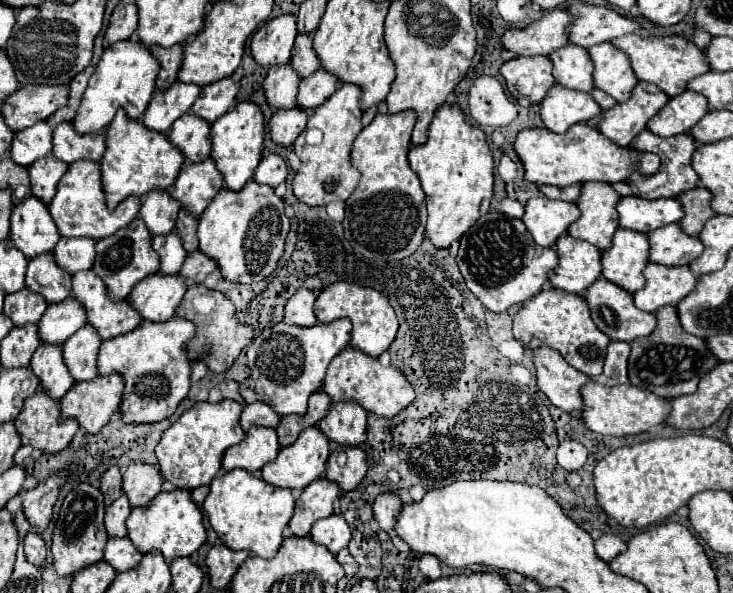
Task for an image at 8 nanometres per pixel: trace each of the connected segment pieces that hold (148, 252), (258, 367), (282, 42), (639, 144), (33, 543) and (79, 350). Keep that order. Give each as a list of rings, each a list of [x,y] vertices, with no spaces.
[[[133,219],[127,227],[97,241],[97,245],[95,245],[97,257],[93,263],[93,271],[95,271],[95,275],[99,275],[103,279],[105,287],[107,287],[107,295],[113,301],[125,299],[141,279],[157,273],[157,265],[159,265],[157,253],[153,253],[149,231],[143,225],[145,223],[141,219]]]
[[[333,321],[329,325],[317,323],[311,329],[297,329],[295,325],[277,323],[247,347],[247,367],[251,369],[251,379],[255,383],[255,393],[263,403],[273,407],[281,417],[285,415],[305,415],[307,399],[311,393],[321,389],[325,371],[335,355],[339,355],[351,341],[349,321]]]
[[[281,15],[255,31],[251,39],[251,55],[263,65],[283,65],[291,59],[291,49],[297,37],[297,21],[293,15]]]
[[[649,129],[641,131],[629,145],[629,149],[635,149],[637,153],[649,151],[649,153],[657,153],[661,157],[661,167],[655,175],[641,175],[637,171],[633,171],[629,175],[629,179],[625,179],[625,183],[631,185],[631,193],[635,197],[643,197],[643,199],[659,199],[659,197],[677,197],[677,193],[683,193],[685,189],[693,189],[697,187],[697,173],[691,167],[691,155],[695,151],[695,141],[685,133],[685,135],[675,135],[675,137],[657,137],[655,133],[651,133]]]
[[[27,533],[25,539],[23,539],[23,547],[25,547],[25,555],[27,555],[27,561],[31,565],[39,565],[43,567],[45,561],[47,561],[47,549],[45,549],[45,543],[43,539],[37,535],[37,533]]]
[[[83,325],[69,341],[63,345],[63,361],[73,375],[75,383],[91,381],[97,377],[97,349],[101,341],[97,341],[97,333]]]

